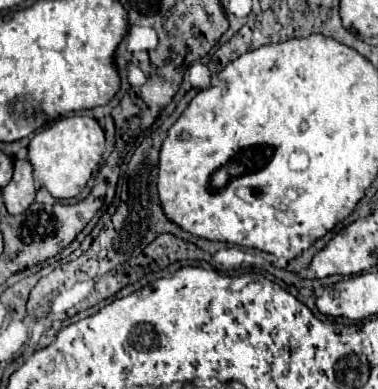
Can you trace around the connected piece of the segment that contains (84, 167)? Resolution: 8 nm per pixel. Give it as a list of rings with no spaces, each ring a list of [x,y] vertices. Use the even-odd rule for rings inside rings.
[[[68,116],[40,130],[28,144],[28,158],[34,168],[36,188],[44,187],[54,198],[76,198],[92,172],[98,168],[105,151],[104,130],[90,116]]]

